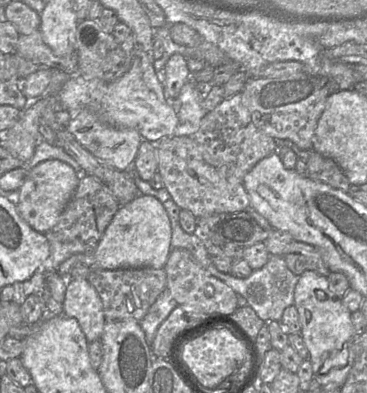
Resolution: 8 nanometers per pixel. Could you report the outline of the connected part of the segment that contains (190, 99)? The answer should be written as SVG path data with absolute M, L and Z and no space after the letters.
M190 79L181 89L177 98L171 100L171 105L179 119L175 135L192 137L199 129L201 120L207 114L201 102L203 94L197 89L196 83Z

